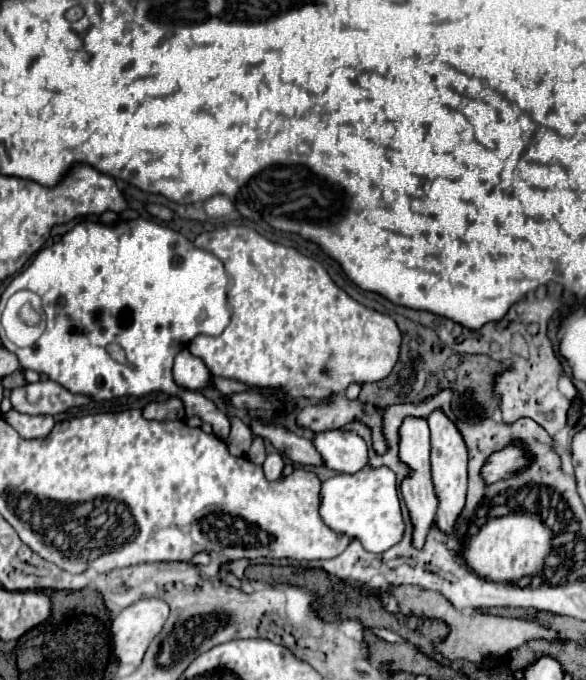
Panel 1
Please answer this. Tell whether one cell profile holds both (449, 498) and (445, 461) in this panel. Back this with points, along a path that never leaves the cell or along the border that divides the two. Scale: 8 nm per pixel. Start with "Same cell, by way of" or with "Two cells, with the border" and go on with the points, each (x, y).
Same cell, by way of (453, 488)

